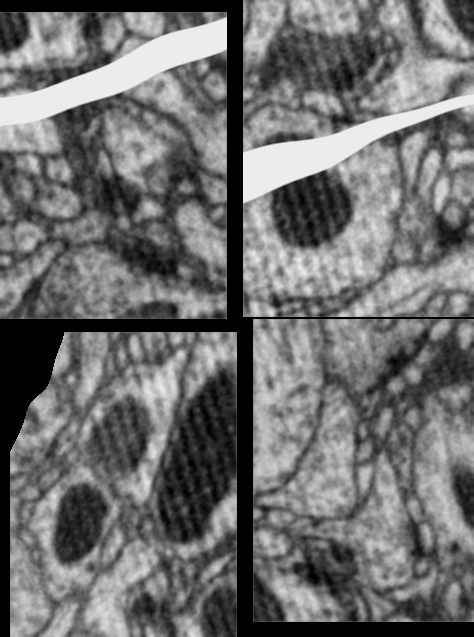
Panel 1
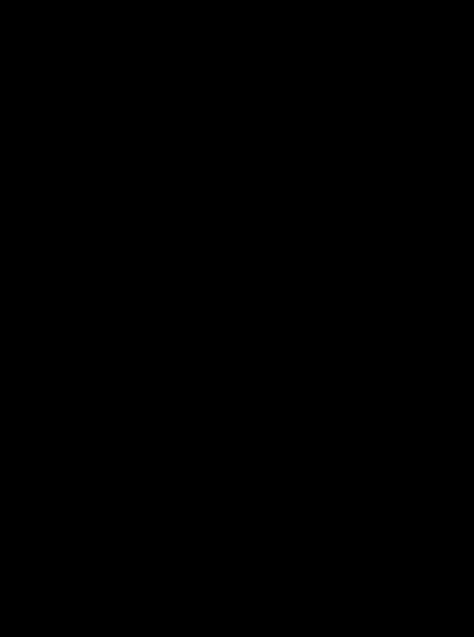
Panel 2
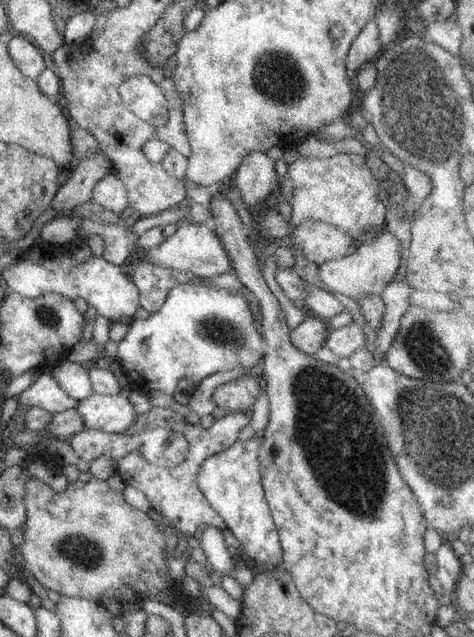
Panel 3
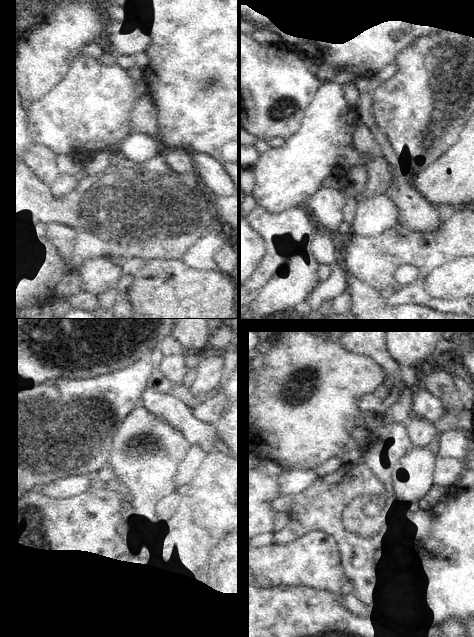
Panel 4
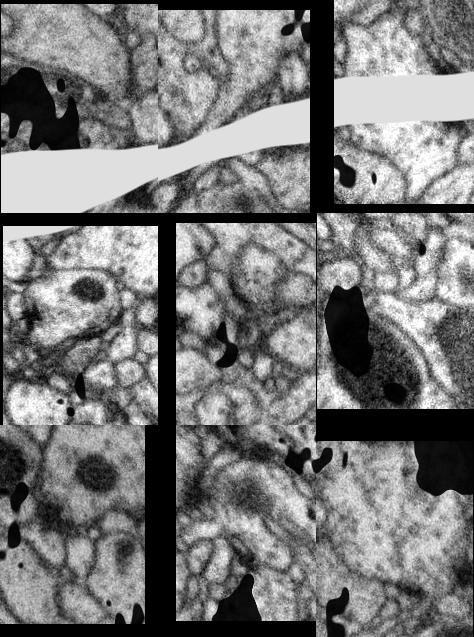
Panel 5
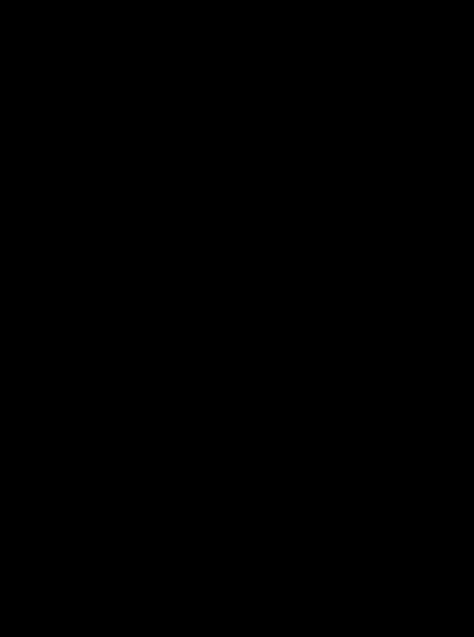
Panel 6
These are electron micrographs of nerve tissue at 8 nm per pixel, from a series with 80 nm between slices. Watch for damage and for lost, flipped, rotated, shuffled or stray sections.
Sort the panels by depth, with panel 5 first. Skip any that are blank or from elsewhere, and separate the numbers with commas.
5, 4, 3, 1

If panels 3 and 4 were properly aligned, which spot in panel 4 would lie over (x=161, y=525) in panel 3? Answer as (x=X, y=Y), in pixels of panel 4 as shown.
(x=293, y=481)

